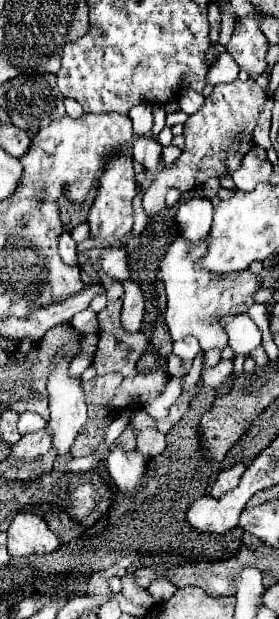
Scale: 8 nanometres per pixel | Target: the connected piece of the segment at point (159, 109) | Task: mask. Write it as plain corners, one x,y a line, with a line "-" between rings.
154,106
154,126
152,126
152,136
156,138
158,136
158,132
166,126
166,122
164,122
164,116
166,116
166,112
164,112
164,106

